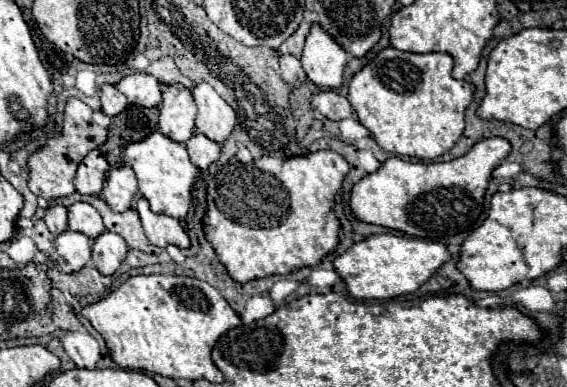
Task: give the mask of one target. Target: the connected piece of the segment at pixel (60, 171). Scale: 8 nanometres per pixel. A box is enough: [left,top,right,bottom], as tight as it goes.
[28,99,106,201]

